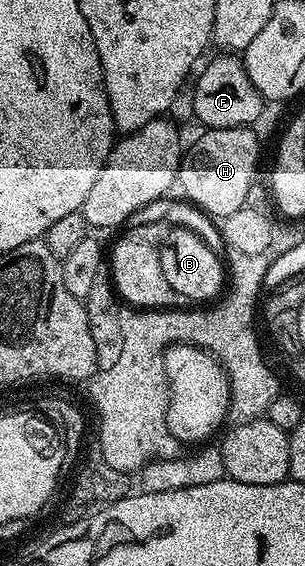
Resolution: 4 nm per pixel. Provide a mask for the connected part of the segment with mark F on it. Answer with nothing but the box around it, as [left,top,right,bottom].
[193,52,265,130]

